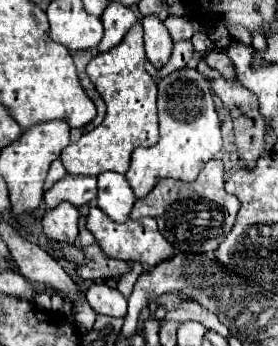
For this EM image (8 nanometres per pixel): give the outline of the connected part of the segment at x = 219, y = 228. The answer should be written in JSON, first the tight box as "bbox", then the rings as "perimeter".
{"bbox":[131,159,239,253],"perimeter":[[[213,159],[203,167],[193,183],[161,179],[147,197],[135,201],[131,219],[155,217],[163,237],[181,253],[211,253],[231,231],[239,211],[239,199],[223,189],[223,177],[223,163]]]}

